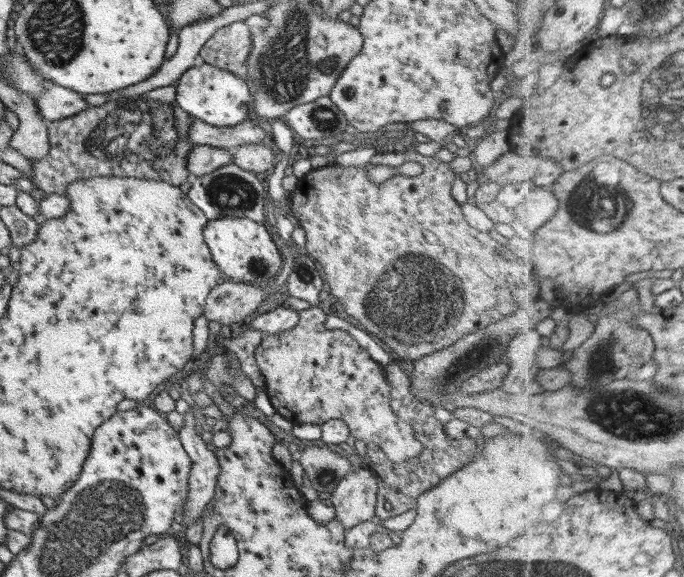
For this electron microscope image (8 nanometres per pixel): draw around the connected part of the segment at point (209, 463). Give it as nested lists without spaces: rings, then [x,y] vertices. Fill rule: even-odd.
[[[189,407],[182,417],[183,422],[179,427],[178,437],[183,450],[191,461],[186,508],[182,510],[182,524],[180,524],[187,528],[197,519],[203,512],[205,505],[211,500],[220,466],[214,457],[214,452],[209,451],[205,447],[203,439],[195,433],[197,422],[193,416],[193,409]]]

